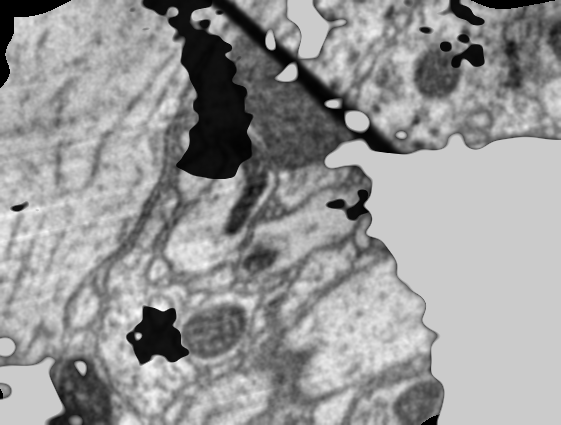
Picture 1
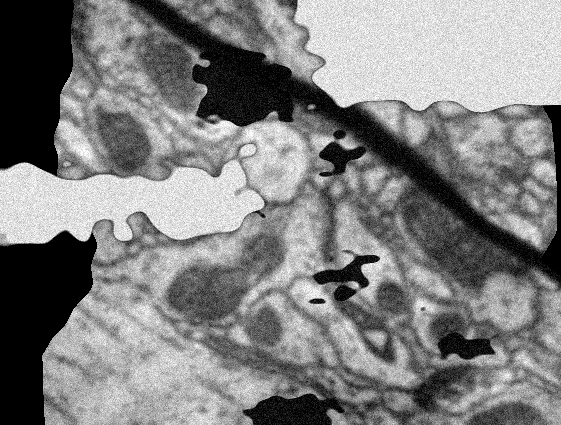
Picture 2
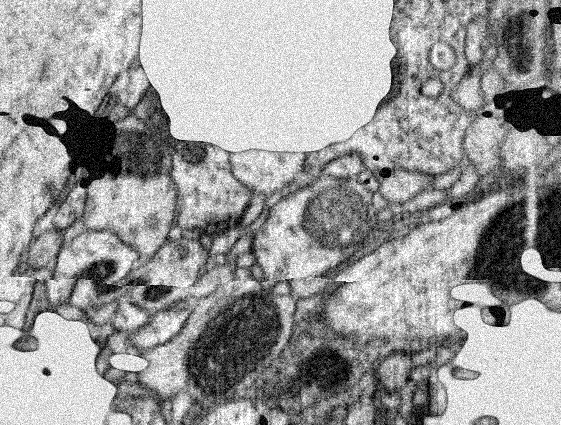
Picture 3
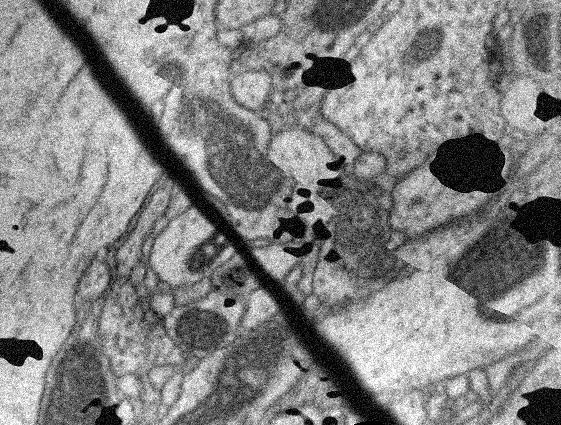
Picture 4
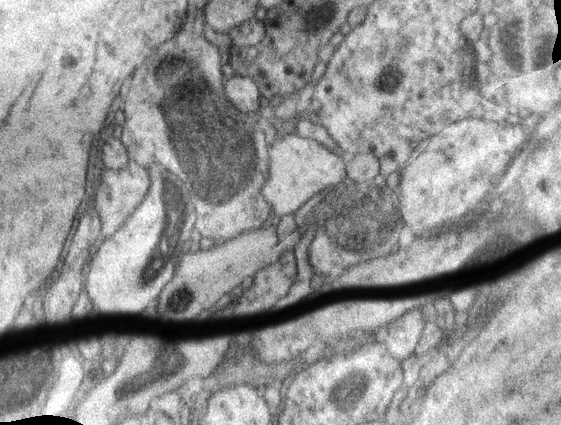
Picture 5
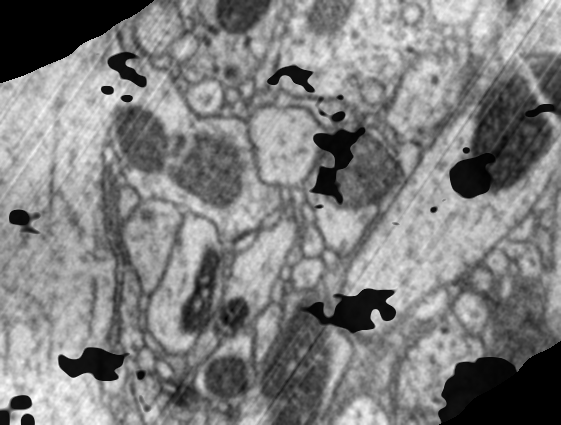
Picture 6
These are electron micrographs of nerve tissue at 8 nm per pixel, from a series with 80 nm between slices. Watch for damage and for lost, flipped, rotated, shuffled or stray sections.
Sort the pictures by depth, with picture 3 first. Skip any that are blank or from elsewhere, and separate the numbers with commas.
3, 2, 6, 4, 5, 1

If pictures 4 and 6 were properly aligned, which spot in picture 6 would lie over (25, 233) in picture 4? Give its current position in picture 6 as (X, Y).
(29, 374)

